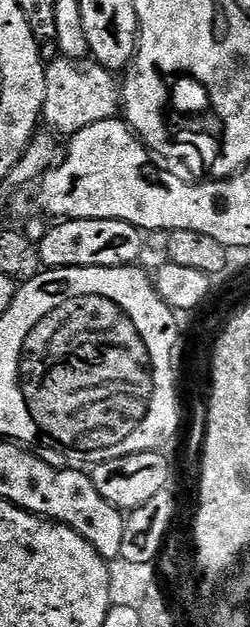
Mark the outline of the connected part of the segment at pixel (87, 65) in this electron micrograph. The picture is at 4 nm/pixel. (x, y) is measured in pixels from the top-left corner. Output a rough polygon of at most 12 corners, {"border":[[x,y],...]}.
{"border":[[92,60],[46,64],[42,107],[64,136],[119,115],[120,86]]}

